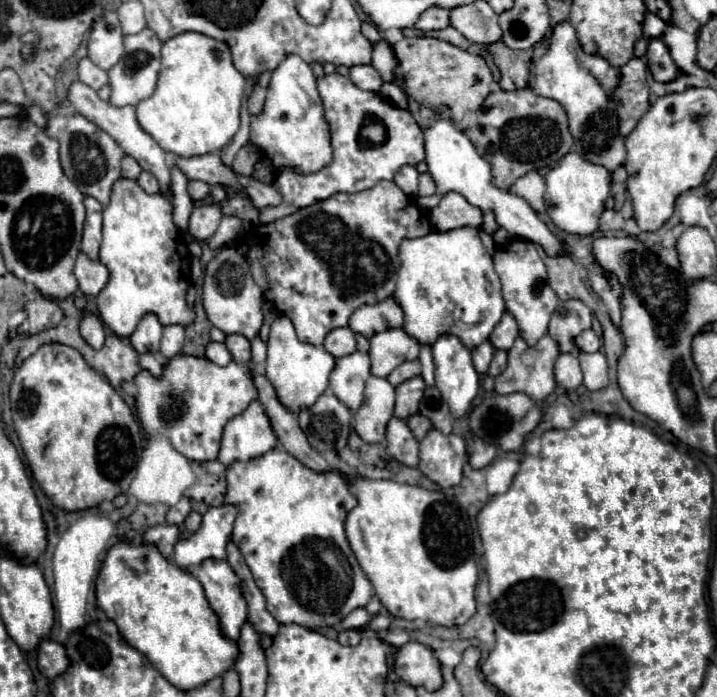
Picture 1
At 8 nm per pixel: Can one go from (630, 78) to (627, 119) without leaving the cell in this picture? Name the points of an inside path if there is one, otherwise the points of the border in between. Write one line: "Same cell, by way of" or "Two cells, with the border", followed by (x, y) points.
Same cell, by way of (625, 95)

